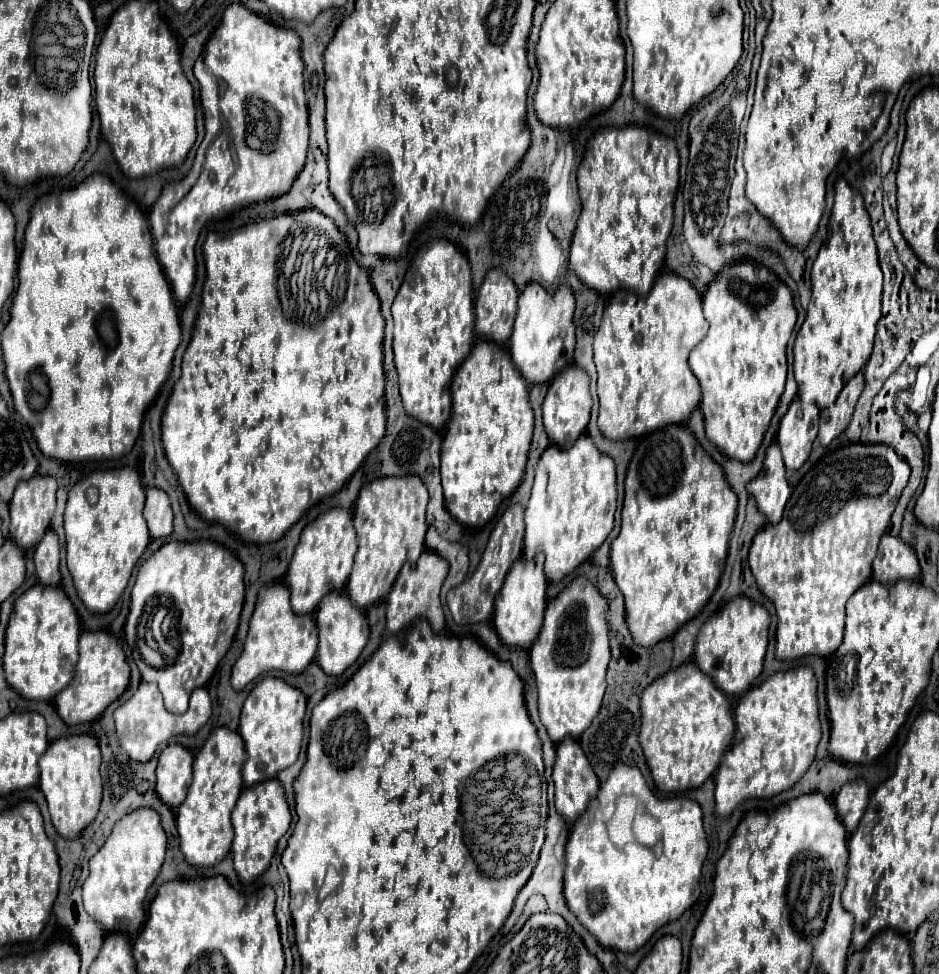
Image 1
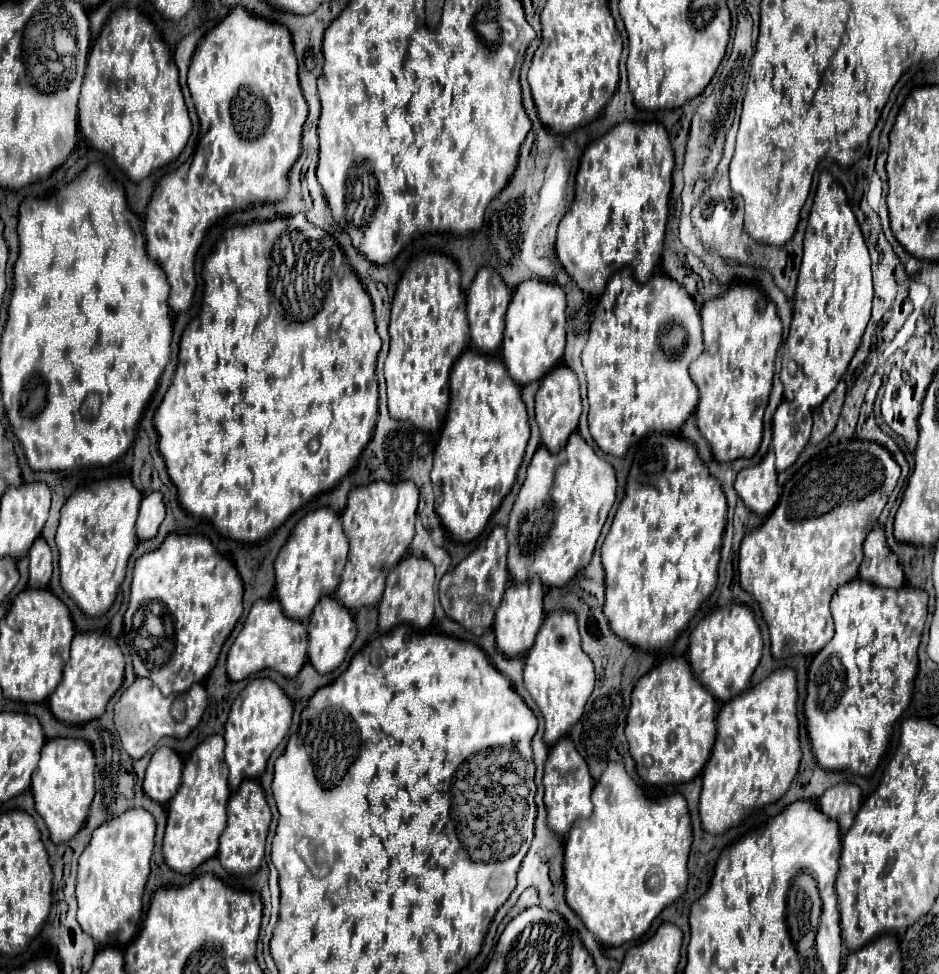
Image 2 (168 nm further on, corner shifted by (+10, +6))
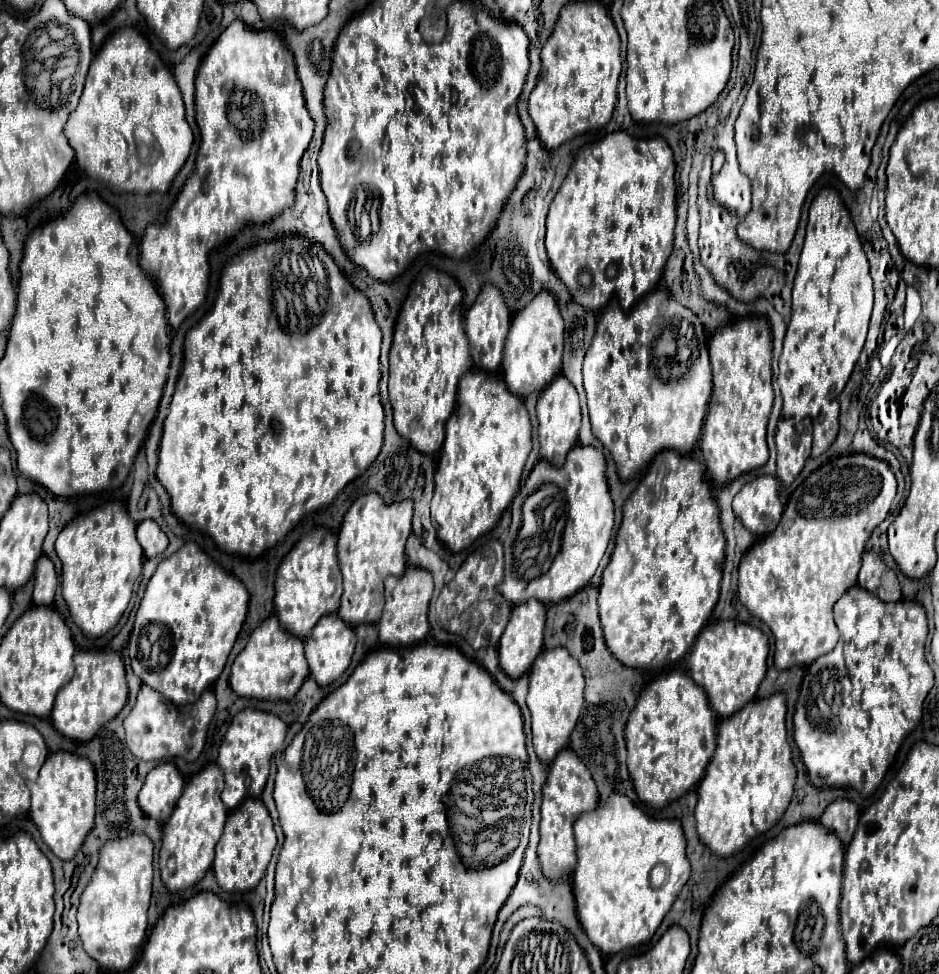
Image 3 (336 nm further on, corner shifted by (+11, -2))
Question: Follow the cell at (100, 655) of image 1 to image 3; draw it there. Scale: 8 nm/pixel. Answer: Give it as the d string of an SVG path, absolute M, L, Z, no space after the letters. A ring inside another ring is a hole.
M78 650L74 654L74 664L76 664L74 680L70 680L70 684L58 692L50 718L54 728L62 736L86 742L90 740L90 736L94 736L94 732L98 732L102 724L110 722L124 708L128 698L128 684L124 662L118 652Z

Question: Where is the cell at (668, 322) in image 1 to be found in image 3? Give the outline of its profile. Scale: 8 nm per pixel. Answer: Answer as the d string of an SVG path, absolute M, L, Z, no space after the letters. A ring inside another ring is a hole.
M666 290L648 292L628 310L610 302L598 318L596 334L584 356L584 390L588 396L592 434L614 456L622 480L632 478L634 472L648 466L648 460L660 450L688 454L700 436L712 394L712 372L702 322ZM674 318L692 324L698 336L700 356L684 376L666 380L652 368L652 344Z

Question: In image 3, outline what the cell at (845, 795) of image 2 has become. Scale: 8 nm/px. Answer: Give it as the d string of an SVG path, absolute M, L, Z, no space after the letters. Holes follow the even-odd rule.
M840 798L840 800L834 800L826 806L826 810L818 822L824 828L836 832L838 838L842 840L842 844L848 846L852 836L854 836L854 830L858 826L858 816L860 816L858 806L852 800Z

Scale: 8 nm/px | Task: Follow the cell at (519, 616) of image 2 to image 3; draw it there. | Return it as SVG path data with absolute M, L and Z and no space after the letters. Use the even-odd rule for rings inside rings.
M528 600L512 608L508 626L498 642L502 670L508 676L522 676L530 670L534 658L542 652L542 630L546 606L538 600Z

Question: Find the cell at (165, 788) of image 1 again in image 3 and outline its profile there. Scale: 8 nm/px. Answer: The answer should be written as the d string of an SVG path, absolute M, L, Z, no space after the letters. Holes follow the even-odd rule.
M162 762L148 772L140 790L140 808L154 820L166 822L182 796L184 778L172 762Z

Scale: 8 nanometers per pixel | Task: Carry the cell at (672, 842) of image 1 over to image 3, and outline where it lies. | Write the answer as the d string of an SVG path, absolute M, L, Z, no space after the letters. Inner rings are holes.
M612 792L608 800L598 802L596 810L576 818L574 836L578 846L578 862L572 872L572 892L578 920L590 942L600 948L602 954L616 954L624 948L648 942L672 908L682 886L690 878L690 862L686 858L682 822L678 818L653 819L624 794Z

